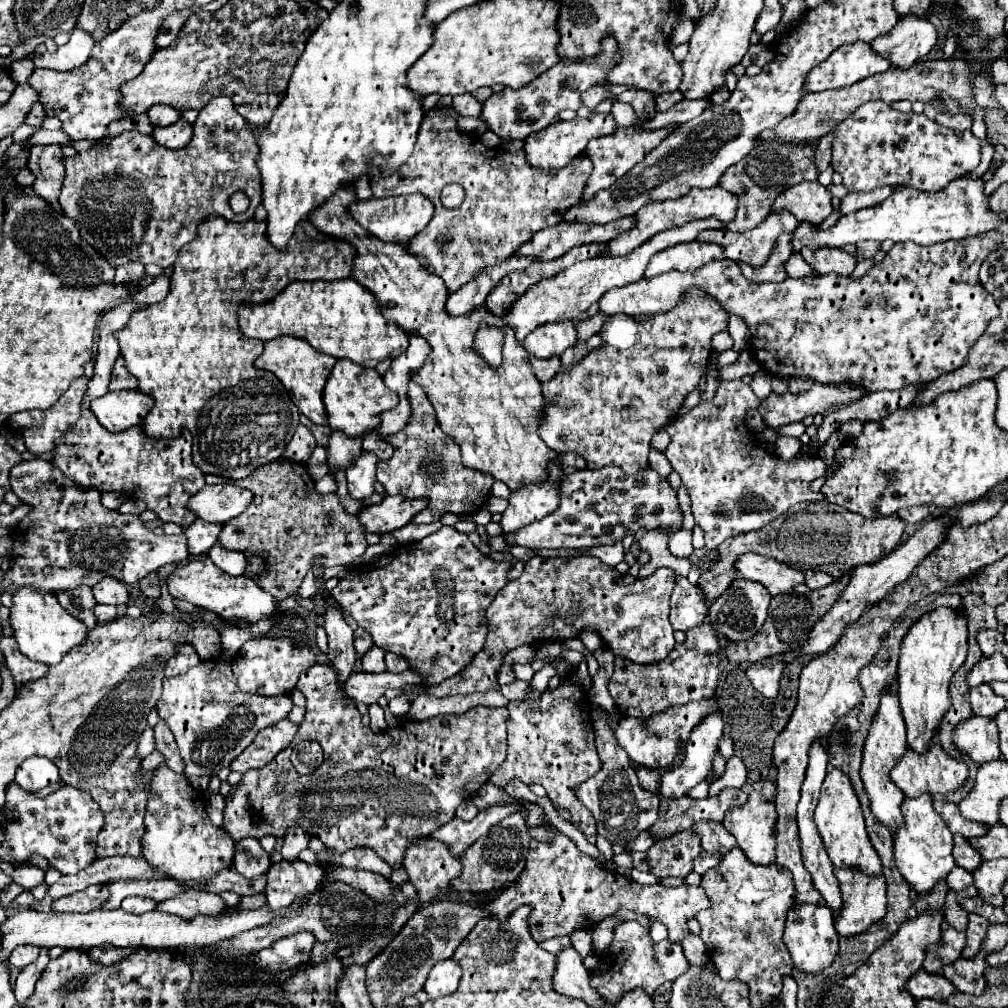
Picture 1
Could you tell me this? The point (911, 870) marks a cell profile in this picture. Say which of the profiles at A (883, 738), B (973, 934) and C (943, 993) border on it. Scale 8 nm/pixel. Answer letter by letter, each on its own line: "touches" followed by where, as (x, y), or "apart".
A: touches (903, 817)
B: apart
C: apart

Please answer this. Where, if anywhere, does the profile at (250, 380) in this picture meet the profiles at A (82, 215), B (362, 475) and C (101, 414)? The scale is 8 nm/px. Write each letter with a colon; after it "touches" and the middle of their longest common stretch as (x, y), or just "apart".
A: touches (198, 231)
B: apart
C: touches (152, 404)

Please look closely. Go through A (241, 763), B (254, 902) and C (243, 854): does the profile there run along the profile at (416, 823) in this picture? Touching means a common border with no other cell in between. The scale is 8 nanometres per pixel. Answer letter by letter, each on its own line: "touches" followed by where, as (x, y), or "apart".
A: touches (275, 755)
B: apart
C: touches (248, 837)

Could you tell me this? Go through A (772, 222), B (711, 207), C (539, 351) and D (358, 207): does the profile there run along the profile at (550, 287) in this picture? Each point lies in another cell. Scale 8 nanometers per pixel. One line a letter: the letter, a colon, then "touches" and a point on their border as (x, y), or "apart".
A: touches (707, 229)
B: touches (665, 230)
C: touches (546, 324)
D: apart

